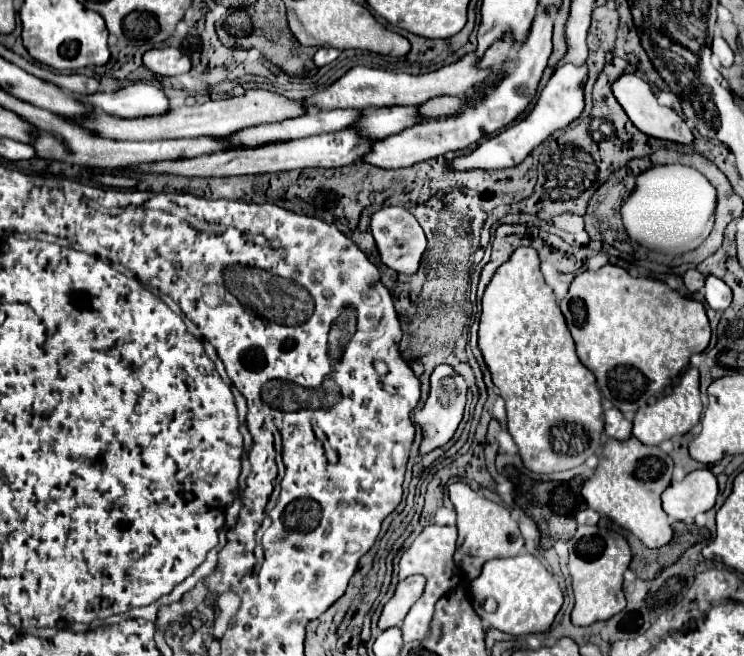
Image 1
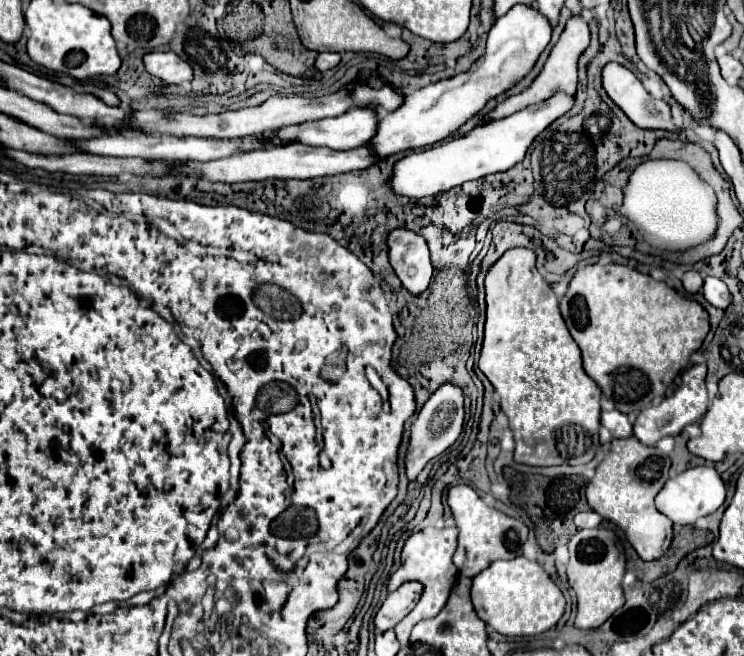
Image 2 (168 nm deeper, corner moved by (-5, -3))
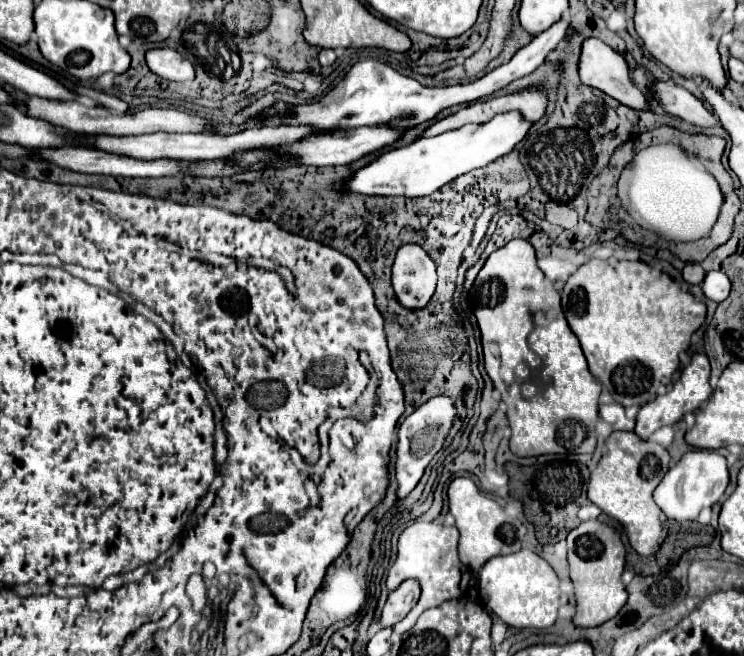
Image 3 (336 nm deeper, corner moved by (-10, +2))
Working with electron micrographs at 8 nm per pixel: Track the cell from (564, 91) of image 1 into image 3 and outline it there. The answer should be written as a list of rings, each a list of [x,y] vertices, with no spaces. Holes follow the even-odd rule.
[[[505,112],[497,114],[487,124],[467,124],[433,138],[419,138],[409,146],[383,152],[369,166],[357,170],[347,184],[337,184],[337,190],[345,188],[351,192],[375,196],[429,196],[451,180],[471,170],[485,168],[497,158],[513,152],[513,148],[525,138],[533,124],[535,122],[527,120],[521,112]]]

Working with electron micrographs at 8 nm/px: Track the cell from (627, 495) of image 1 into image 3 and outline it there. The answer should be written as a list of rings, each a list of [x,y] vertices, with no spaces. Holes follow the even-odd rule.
[[[613,432],[609,436],[609,440],[605,442],[607,450],[597,466],[595,472],[591,472],[591,480],[589,480],[589,500],[599,506],[607,516],[615,518],[617,522],[623,524],[627,536],[629,536],[629,544],[633,546],[635,552],[639,552],[641,556],[649,556],[653,554],[659,544],[665,538],[665,530],[667,530],[667,516],[663,514],[663,510],[653,502],[653,490],[657,488],[657,484],[663,480],[663,476],[669,470],[669,452],[651,442],[651,440],[641,440],[635,432]]]

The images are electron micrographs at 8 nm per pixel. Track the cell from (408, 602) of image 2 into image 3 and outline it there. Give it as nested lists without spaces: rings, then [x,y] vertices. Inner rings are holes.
[[[409,578],[399,584],[397,590],[393,590],[385,602],[383,614],[381,614],[381,626],[395,626],[401,622],[407,612],[417,604],[419,600],[419,582]]]

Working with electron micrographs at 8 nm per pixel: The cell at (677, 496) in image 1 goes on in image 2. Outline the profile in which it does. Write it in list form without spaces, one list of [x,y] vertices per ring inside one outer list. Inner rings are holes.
[[[700,465],[700,467],[682,471],[674,479],[668,479],[666,485],[660,489],[660,493],[656,495],[656,507],[672,523],[692,525],[696,519],[714,513],[724,503],[724,497],[726,497],[726,489],[724,489],[724,483],[722,483],[720,475],[716,473],[716,469]]]

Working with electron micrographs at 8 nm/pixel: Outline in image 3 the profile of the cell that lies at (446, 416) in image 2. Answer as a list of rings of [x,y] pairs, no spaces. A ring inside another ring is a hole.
[[[435,396],[421,404],[411,416],[403,420],[397,432],[397,482],[399,490],[397,496],[405,498],[421,480],[427,464],[433,460],[433,456],[443,448],[445,438],[449,436],[453,428],[453,420],[457,416],[455,400],[449,396]]]

